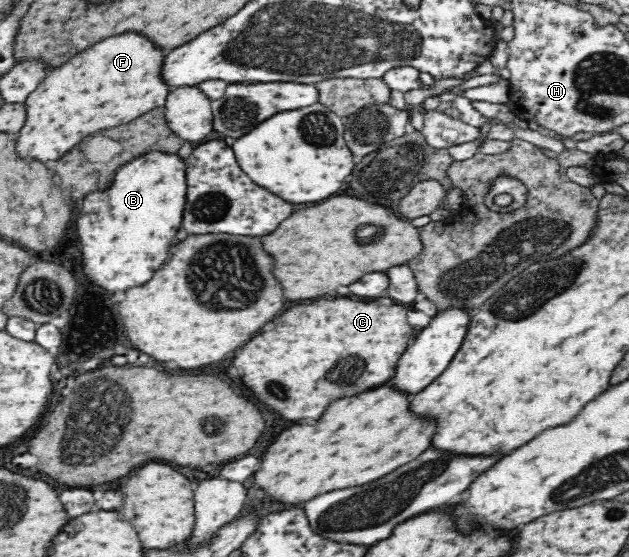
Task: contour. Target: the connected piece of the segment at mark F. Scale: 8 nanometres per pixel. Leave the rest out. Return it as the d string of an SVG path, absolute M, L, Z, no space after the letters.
M123 32L79 52L63 66L51 70L25 102L29 114L17 138L17 154L41 162L59 160L81 138L97 130L127 124L155 106L164 107L170 92L161 78L163 60L163 50L157 50L149 38Z

